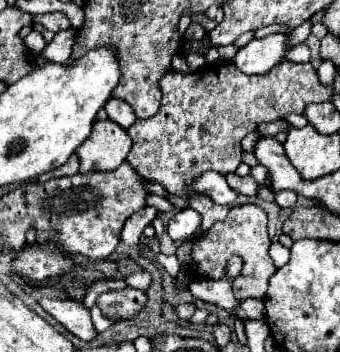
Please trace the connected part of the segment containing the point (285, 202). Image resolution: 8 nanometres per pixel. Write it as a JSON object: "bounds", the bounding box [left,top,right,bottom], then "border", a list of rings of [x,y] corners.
{"bounds":[274,191,298,207],"border":[[[280,191],[274,195],[274,199],[276,199],[278,207],[294,207],[298,195],[294,191]]]}

